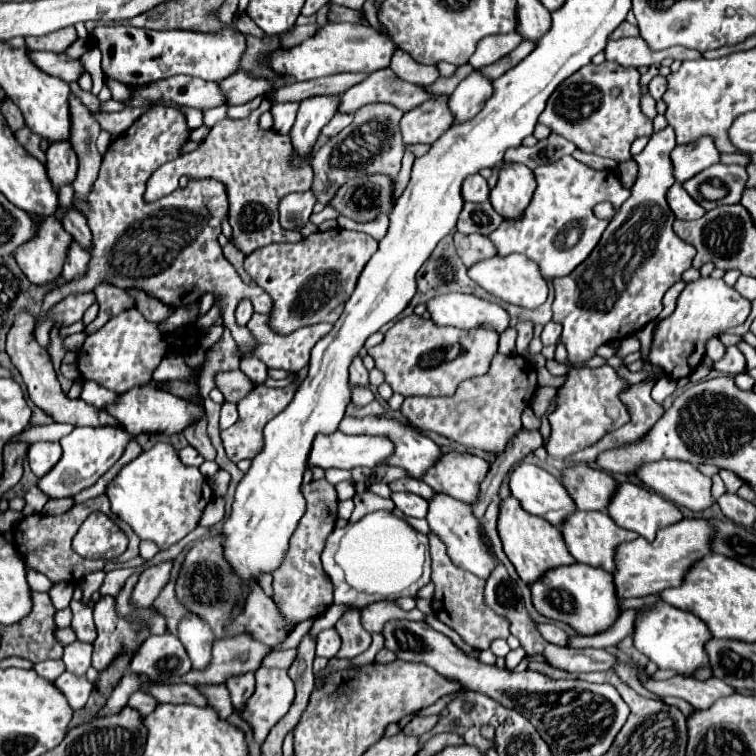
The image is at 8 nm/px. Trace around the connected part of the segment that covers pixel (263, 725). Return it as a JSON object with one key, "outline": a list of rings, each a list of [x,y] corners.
{"outline":[[[261,667],[257,673],[255,693],[249,697],[241,717],[253,727],[255,741],[263,743],[271,727],[287,713],[295,697],[293,681],[283,669]]]}

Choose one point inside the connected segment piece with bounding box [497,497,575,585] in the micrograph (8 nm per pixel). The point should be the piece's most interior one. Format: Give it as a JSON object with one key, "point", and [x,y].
{"point":[534,546]}

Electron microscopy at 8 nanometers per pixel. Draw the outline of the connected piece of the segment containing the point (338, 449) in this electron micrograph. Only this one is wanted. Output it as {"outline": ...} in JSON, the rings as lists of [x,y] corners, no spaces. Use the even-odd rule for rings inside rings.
{"outline":[[[331,433],[321,435],[313,441],[313,449],[309,453],[307,465],[321,469],[347,469],[353,467],[369,467],[373,469],[379,461],[391,455],[391,441],[385,437],[363,437],[363,435],[345,435]]]}

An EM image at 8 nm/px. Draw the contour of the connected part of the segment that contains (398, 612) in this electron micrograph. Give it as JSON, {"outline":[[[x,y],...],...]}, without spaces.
{"outline":[[[379,601],[361,611],[361,623],[369,633],[379,633],[387,621],[395,619],[423,622],[425,614],[418,609],[404,611],[395,601]]]}

